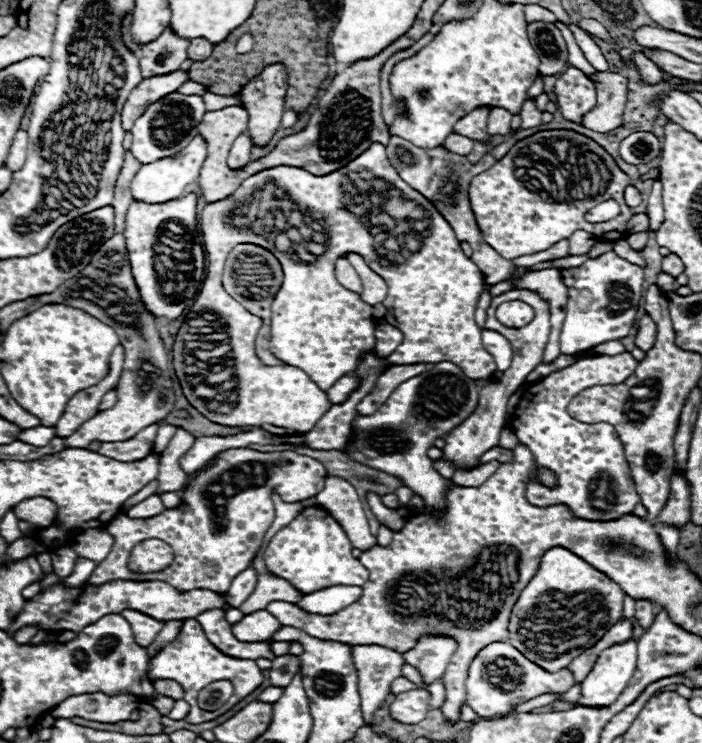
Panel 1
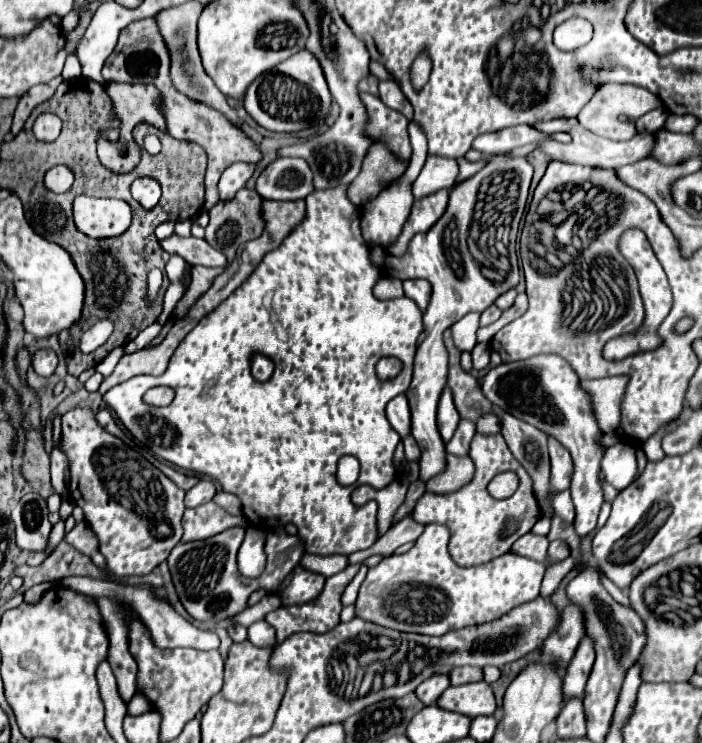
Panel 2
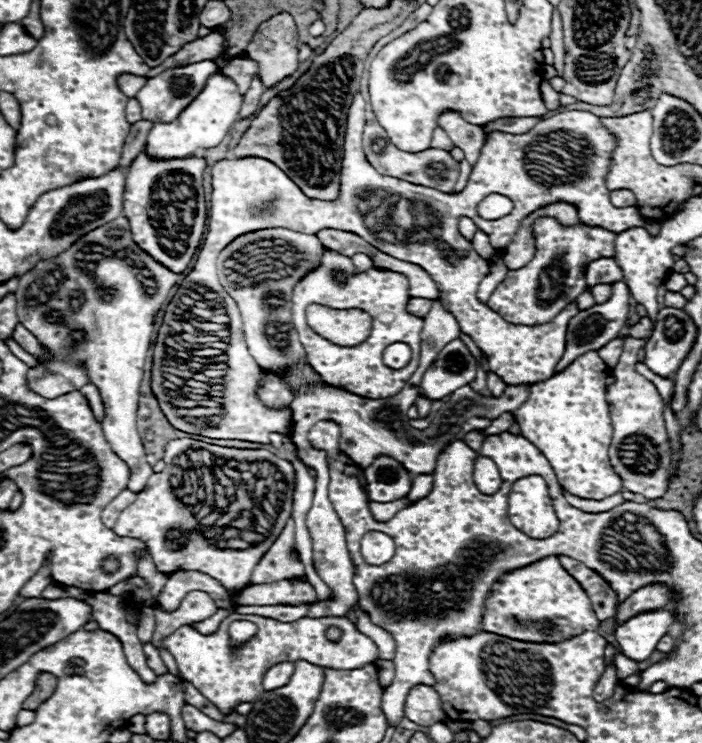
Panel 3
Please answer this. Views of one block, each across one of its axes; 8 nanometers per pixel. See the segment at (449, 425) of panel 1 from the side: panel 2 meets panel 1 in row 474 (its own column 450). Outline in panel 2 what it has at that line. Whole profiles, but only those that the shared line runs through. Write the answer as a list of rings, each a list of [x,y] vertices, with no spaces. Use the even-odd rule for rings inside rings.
[[[446,388],[438,406],[438,432],[444,442],[450,442],[450,438],[454,436],[458,420],[460,420],[460,414],[456,412],[456,406],[452,404],[452,394]]]

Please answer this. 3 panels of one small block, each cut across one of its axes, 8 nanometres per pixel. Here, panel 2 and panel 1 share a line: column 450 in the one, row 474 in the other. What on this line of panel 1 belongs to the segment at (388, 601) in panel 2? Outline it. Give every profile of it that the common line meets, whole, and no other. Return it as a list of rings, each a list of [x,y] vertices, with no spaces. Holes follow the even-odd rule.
[[[630,352],[616,358],[582,358],[562,370],[552,372],[538,384],[528,386],[514,410],[512,430],[522,444],[530,448],[536,464],[546,466],[558,474],[558,488],[548,490],[538,482],[530,482],[526,488],[526,500],[534,506],[566,504],[574,516],[584,520],[614,520],[632,512],[638,494],[630,476],[630,466],[624,458],[622,442],[612,424],[584,424],[568,414],[568,402],[582,390],[596,384],[620,384],[634,374],[638,360]]]

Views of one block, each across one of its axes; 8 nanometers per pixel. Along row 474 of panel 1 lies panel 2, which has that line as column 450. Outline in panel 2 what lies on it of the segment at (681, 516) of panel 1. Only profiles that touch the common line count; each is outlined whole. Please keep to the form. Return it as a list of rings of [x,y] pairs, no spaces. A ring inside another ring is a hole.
[[[462,666],[462,668],[454,668],[450,674],[450,684],[452,686],[460,686],[460,684],[468,684],[468,682],[480,682],[484,676],[482,676],[482,670],[480,668],[474,668],[474,666]]]

